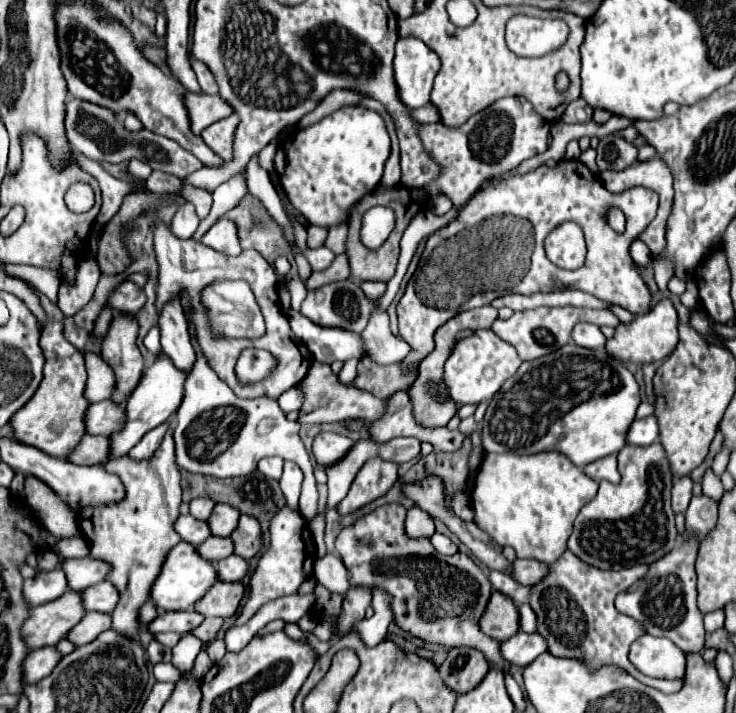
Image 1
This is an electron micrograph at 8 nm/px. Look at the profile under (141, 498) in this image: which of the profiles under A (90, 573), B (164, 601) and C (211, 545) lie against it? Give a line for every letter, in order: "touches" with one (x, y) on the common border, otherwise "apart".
A: touches (102, 562)
B: touches (160, 568)
C: apart

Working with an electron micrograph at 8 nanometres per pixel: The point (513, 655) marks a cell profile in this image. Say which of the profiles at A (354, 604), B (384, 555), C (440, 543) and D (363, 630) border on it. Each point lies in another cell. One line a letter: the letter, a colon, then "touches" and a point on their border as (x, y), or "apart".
A: apart
B: touches (501, 656)
C: apart
D: apart

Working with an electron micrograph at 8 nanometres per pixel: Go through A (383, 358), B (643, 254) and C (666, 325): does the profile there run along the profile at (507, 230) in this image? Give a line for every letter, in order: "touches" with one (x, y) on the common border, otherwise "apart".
A: touches (408, 344)
B: touches (629, 252)
C: touches (643, 313)

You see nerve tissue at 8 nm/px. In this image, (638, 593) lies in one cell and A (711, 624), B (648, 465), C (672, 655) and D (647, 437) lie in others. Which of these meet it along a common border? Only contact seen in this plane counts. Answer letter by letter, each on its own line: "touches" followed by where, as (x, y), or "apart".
A: touches (703, 624)
B: touches (665, 554)
C: touches (670, 642)
D: apart

